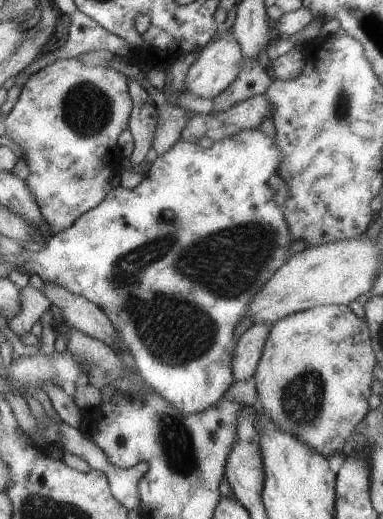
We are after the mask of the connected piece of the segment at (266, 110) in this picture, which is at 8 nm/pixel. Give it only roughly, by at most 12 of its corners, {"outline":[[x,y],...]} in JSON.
{"outline":[[267,93],[252,96],[226,111],[195,113],[180,140],[198,146],[243,129],[259,129],[274,116]]}

